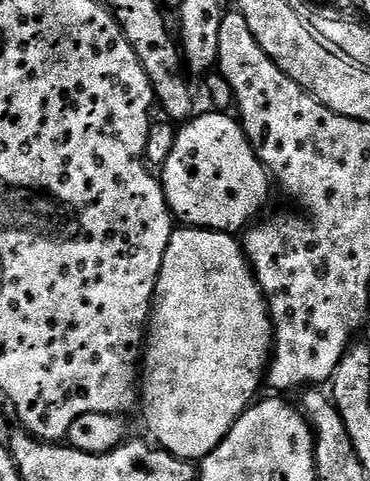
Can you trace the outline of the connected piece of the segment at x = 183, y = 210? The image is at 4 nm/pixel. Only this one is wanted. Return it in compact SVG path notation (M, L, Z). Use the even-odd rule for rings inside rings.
M224 110L211 111L204 112L201 116L200 113L193 115L191 120L179 125L180 133L177 134L176 141L164 160L164 169L158 172L158 179L164 187L166 202L173 217L181 225L189 228L209 228L212 232L240 234L267 206L272 188L274 192L274 181L264 163L256 157L256 152L252 149L239 119L235 115L227 116L229 113Z

